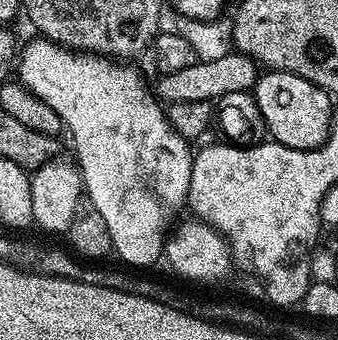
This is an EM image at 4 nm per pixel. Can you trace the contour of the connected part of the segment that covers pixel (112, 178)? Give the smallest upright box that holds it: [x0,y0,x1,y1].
[16,38,194,270]

